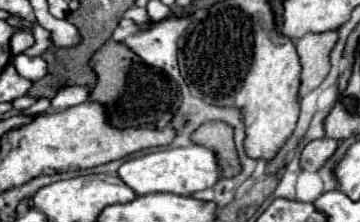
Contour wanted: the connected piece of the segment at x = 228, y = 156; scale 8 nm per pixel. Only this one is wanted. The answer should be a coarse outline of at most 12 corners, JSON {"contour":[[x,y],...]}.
{"contour":[[205,122],[191,142],[217,156],[223,178],[239,174],[233,130],[225,122]]}

